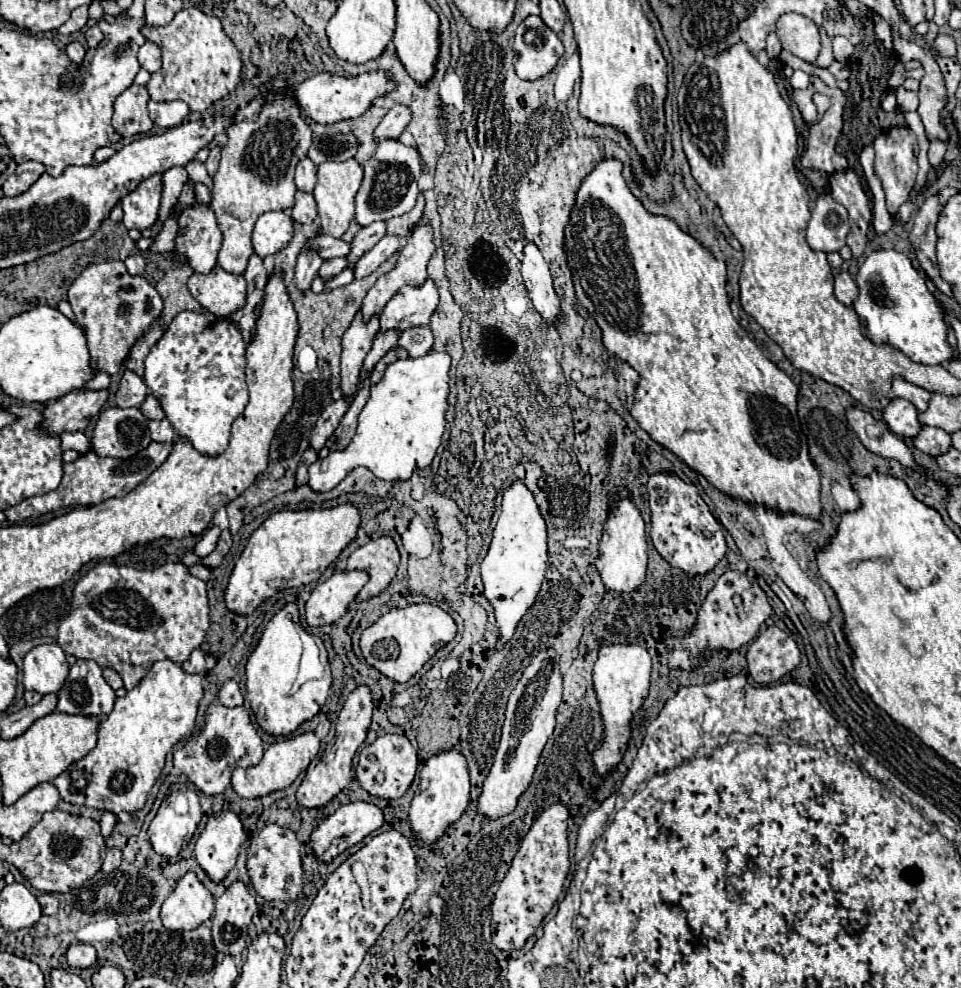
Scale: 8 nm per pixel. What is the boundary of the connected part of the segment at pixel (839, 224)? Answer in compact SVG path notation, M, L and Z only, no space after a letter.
M820 194L812 212L812 220L806 228L808 246L816 252L838 252L846 244L850 232L848 212L832 196Z

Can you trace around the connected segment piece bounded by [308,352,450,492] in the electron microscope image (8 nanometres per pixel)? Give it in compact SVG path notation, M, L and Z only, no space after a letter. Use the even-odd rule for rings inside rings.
M430 352L422 358L406 358L390 364L382 382L372 386L370 400L358 416L358 430L350 446L314 462L308 470L308 486L314 492L328 492L356 466L370 468L382 480L408 480L416 468L430 466L444 432L448 370L450 356L442 352Z

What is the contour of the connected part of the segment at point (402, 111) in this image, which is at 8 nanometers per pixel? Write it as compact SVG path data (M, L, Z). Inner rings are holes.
M396 104L394 108L390 108L388 114L386 114L386 116L382 118L382 122L378 124L378 128L374 130L374 140L376 140L376 144L382 142L382 140L386 140L386 138L392 138L392 140L400 138L400 134L404 132L408 120L410 120L408 108L404 108L402 104Z

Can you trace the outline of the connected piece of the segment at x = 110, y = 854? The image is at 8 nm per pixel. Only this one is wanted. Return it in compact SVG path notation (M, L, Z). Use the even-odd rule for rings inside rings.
M110 848L104 856L104 864L102 864L102 872L108 874L112 870L116 870L120 866L120 860L122 860L122 852L116 850L116 848Z

